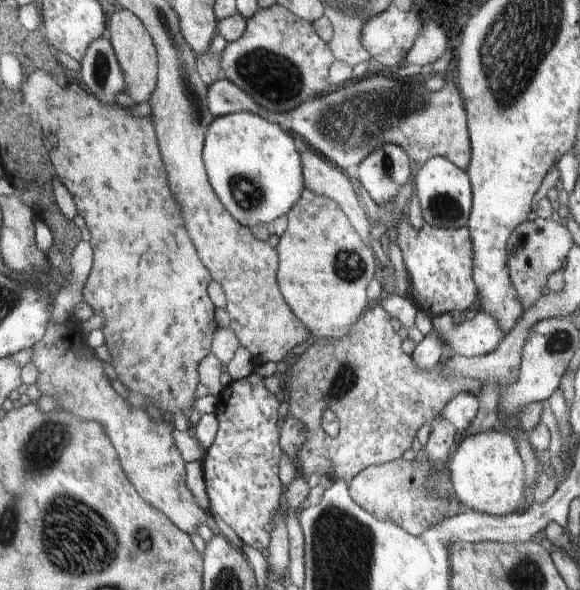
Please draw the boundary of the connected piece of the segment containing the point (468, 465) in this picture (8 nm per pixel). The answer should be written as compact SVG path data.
M494 430L466 437L448 461L447 469L454 495L473 511L503 517L522 508L525 467L509 432Z

